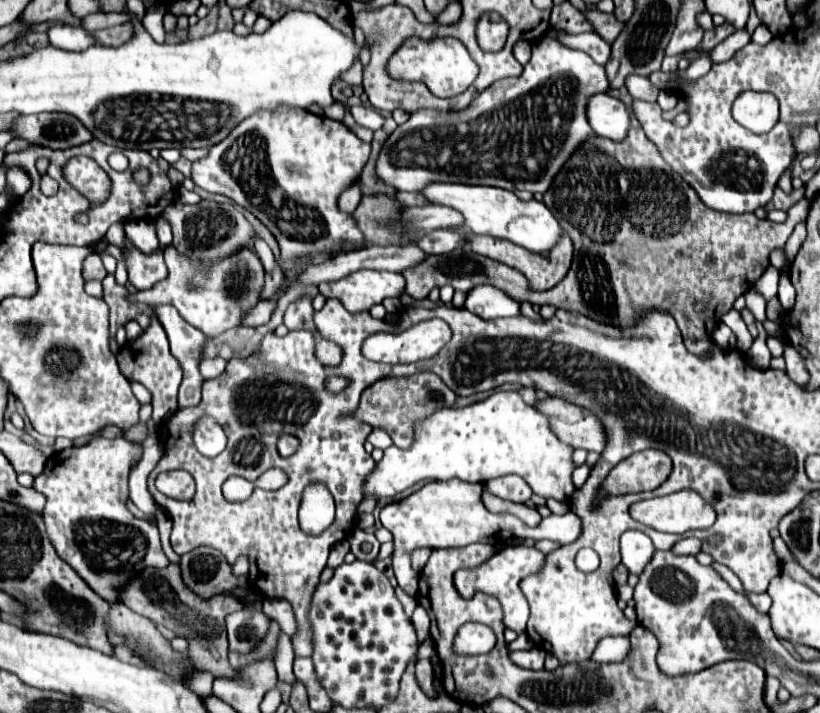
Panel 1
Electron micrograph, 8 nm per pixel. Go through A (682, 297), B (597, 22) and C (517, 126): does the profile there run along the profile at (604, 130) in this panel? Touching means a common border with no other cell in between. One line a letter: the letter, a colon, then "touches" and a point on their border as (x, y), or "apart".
A: touches (614, 140)
B: apart
C: touches (586, 110)

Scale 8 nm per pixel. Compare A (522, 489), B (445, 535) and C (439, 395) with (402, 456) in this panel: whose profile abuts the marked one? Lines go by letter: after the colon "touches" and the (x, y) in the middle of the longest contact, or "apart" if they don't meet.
A: touches (512, 474)
B: touches (465, 480)
C: touches (416, 424)

